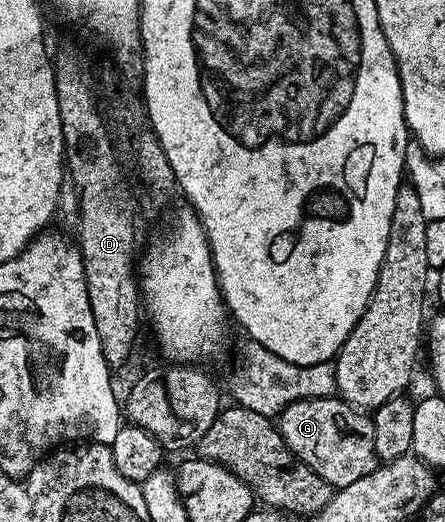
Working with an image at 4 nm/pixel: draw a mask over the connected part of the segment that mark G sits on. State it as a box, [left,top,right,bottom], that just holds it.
[277,397,380,489]

